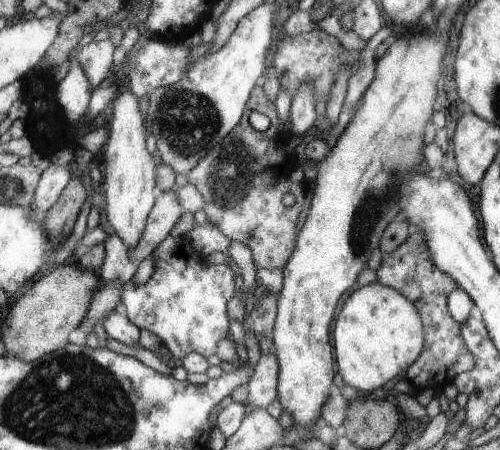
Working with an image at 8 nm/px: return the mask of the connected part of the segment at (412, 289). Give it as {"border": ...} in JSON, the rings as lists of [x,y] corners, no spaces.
{"border":[[[413,228],[409,236],[393,252],[383,254],[376,280],[381,284],[399,291],[419,313],[424,330],[423,350],[417,360],[402,376],[416,391],[431,388],[435,394],[443,390],[444,385],[451,384],[457,374],[471,370],[474,358],[467,350],[460,334],[460,324],[449,316],[446,298],[448,292],[458,287],[458,284],[432,263],[430,252],[426,245],[426,235],[421,229]]]}

